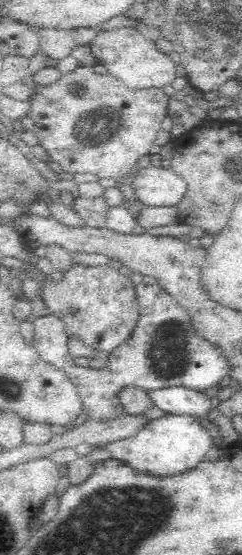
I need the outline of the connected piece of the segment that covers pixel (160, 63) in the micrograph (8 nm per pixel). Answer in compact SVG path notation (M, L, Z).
M122 26L111 30L98 30L90 48L111 76L122 80L132 89L162 89L176 79L176 66L179 60L174 55L160 51L153 41L148 41L136 32L134 27Z

